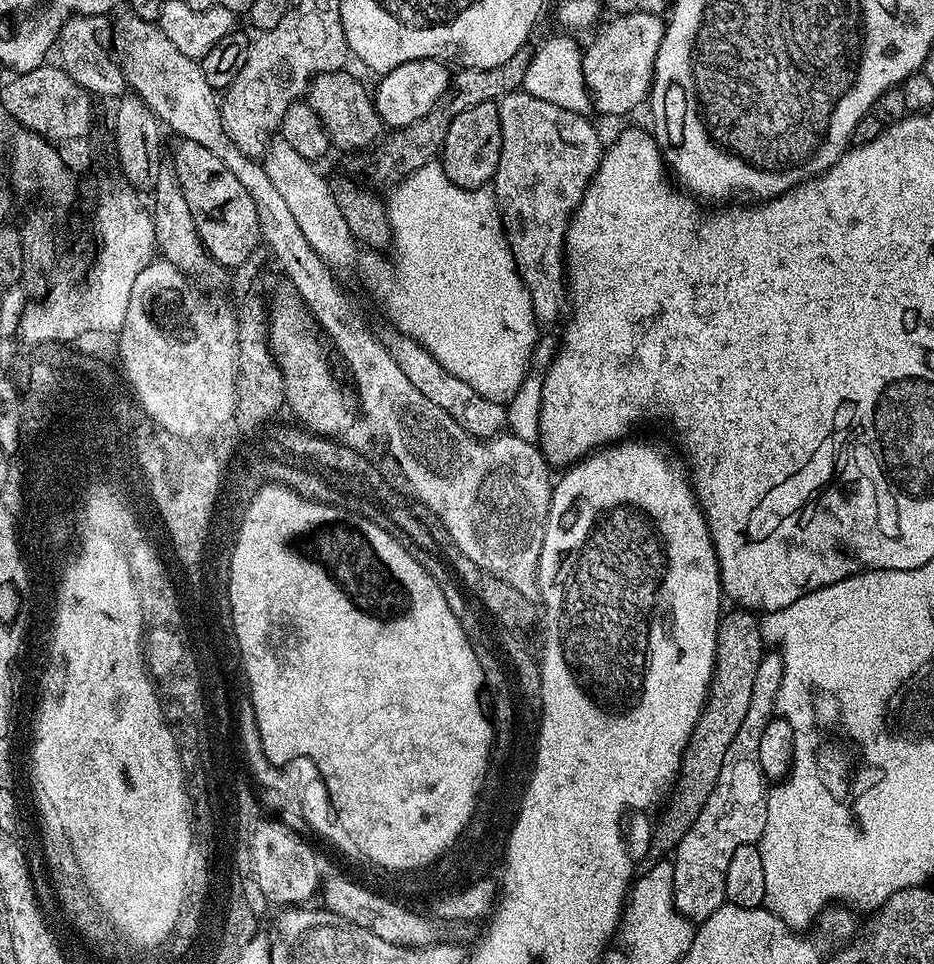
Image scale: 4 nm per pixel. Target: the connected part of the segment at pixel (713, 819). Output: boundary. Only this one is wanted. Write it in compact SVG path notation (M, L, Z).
M765 651L762 662L758 662L758 674L754 678L754 691L750 694L750 706L734 742L722 758L722 770L718 770L718 782L706 798L698 818L686 830L686 834L674 849L673 902L676 911L691 922L702 922L726 903L726 869L730 857L738 846L759 845L766 830L766 806L769 785L758 760L758 745L761 744L762 730L774 716L776 695L782 686L784 657L779 651Z

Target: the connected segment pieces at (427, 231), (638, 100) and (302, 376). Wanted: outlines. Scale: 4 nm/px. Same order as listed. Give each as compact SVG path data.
M431 162L420 169L414 170L387 194L389 196L388 200L386 199L386 207L389 226L392 230L390 243L392 260L383 260L380 254L361 255L358 260L358 268L364 271L365 286L380 299L380 304L384 307L389 322L400 331L397 333L401 337L413 340L421 348L426 349L454 378L460 378L462 382L466 382L466 386L470 386L478 394L482 394L482 398L490 398L496 404L509 402L514 398L519 387L522 386L525 377L529 375L528 362L530 364L533 359L533 349L538 343L538 336L536 336L538 321L534 315L534 306L528 288L516 268L516 260L512 257L512 251L508 248L508 241L504 234L504 226L500 222L500 210L496 206L495 195L487 187L459 188L457 184L452 184L450 178L446 178L443 163L440 162Z
M633 10L613 17L583 51L583 78L594 108L602 114L622 116L647 101L656 70L657 50L666 27L659 14Z
M303 308L296 315L268 316L267 330L272 357L284 375L284 403L287 411L296 415L295 423L316 436L343 437L343 432L352 428L352 408L344 401L344 392L328 369L325 341L317 325L310 322L309 313Z

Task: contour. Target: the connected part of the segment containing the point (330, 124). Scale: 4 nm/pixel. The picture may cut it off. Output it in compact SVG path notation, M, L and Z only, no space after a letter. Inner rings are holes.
M348 70L339 72L320 72L312 79L306 93L306 103L328 131L328 139L344 152L360 152L371 149L372 144L382 135L382 121L376 113L373 93L364 89L360 80L355 80Z

